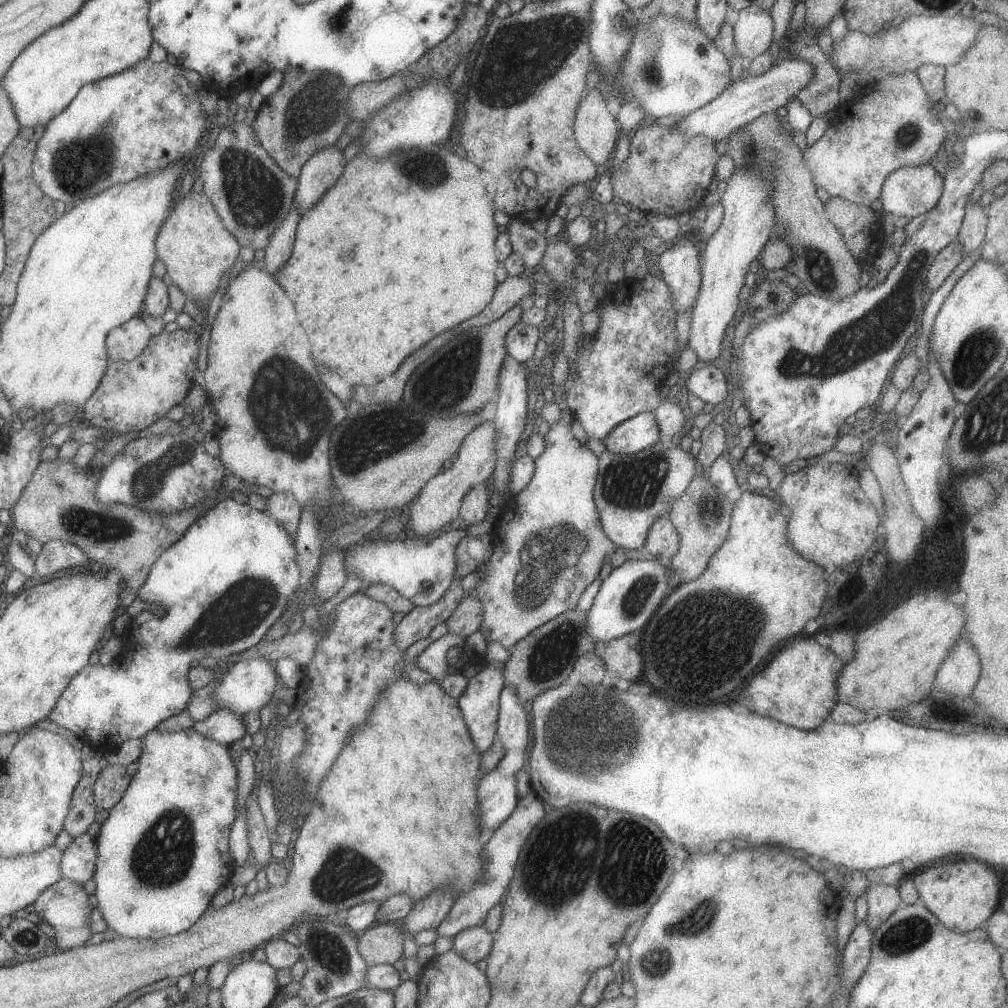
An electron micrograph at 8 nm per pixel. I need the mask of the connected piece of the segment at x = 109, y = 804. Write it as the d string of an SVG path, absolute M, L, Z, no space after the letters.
M110 764L103 768L95 782L95 805L98 810L112 809L123 797L130 781L131 777L123 766Z

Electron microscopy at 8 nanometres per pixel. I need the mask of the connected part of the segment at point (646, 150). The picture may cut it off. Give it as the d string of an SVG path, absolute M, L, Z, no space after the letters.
M646 124L639 128L630 142L629 156L613 173L611 182L613 194L622 198L627 206L636 206L638 210L676 217L683 212L692 212L702 206L702 201L708 193L708 186L715 178L715 166L722 155L716 151L716 142L704 135L685 137L676 124L669 127L660 124Z

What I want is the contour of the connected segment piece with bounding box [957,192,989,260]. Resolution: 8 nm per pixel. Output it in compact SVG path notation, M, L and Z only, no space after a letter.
M974 193L967 200L965 217L958 233L963 246L963 260L984 242L989 219L989 207L980 206L981 193Z

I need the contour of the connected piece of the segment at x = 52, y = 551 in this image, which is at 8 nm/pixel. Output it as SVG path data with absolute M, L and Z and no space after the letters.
M62 539L51 540L43 544L42 551L36 557L35 567L41 577L51 577L64 568L76 570L77 566L81 566L83 570L88 559L86 553L75 544Z

